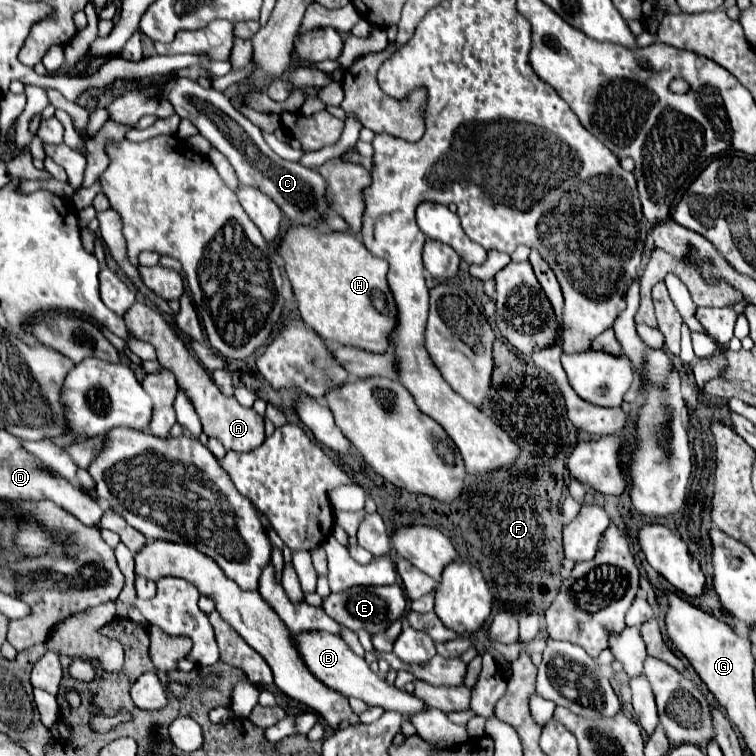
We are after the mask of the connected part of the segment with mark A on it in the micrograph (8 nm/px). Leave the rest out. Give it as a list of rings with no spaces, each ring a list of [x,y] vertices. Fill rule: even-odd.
[[[136,302],[124,314],[124,322],[126,322],[128,330],[132,330],[136,334],[138,340],[150,342],[156,348],[156,356],[158,356],[160,366],[164,366],[166,370],[170,370],[176,376],[180,388],[186,390],[186,394],[190,396],[190,400],[192,400],[192,404],[194,404],[194,408],[196,408],[196,412],[198,412],[198,416],[202,420],[204,432],[208,436],[216,436],[224,444],[226,450],[238,450],[238,452],[250,452],[250,450],[258,448],[264,442],[264,438],[266,438],[264,416],[256,414],[252,408],[240,406],[234,396],[224,396],[218,390],[218,386],[214,384],[214,380],[208,376],[208,372],[204,370],[204,366],[188,350],[188,346],[184,344],[184,340],[178,338],[172,332],[172,328],[164,322],[164,318],[160,314],[156,314],[146,304]]]

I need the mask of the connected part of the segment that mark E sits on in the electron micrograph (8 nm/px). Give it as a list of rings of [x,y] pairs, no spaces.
[[[398,584],[392,586],[372,586],[372,588],[350,588],[346,592],[330,594],[324,600],[324,612],[332,616],[338,624],[350,628],[352,632],[366,630],[370,636],[390,628],[406,612],[406,596]]]

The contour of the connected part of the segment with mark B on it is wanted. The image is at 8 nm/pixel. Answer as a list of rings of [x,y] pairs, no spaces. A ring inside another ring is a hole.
[[[298,632],[298,636],[292,634],[292,640],[294,640],[294,646],[298,648],[300,658],[308,666],[308,670],[330,690],[336,690],[338,694],[342,694],[346,698],[364,700],[368,706],[380,706],[384,710],[402,712],[402,716],[412,716],[412,714],[426,708],[422,704],[422,700],[418,700],[414,694],[398,690],[392,684],[388,684],[386,680],[378,678],[370,670],[370,666],[364,662],[364,658],[356,656],[336,634],[330,634],[330,632]]]

